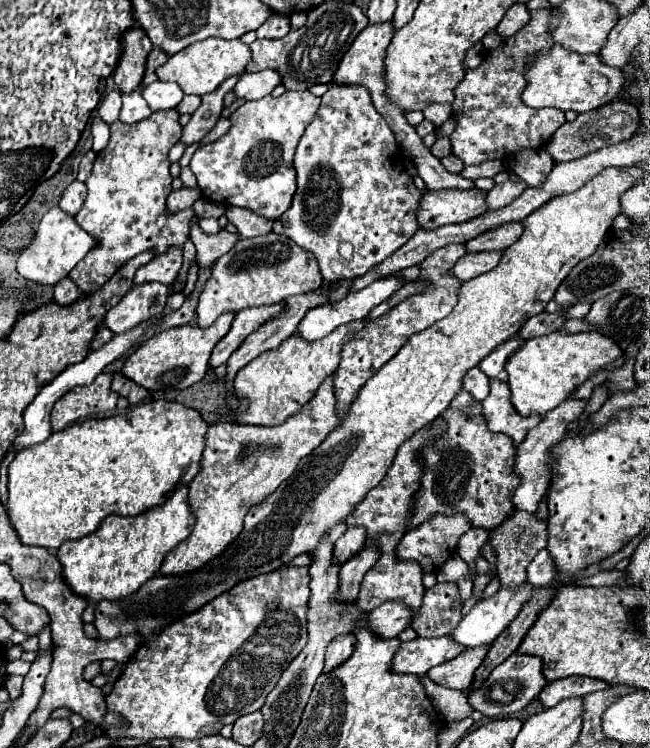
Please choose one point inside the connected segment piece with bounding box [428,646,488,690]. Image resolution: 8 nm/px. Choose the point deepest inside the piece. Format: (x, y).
(457, 674)

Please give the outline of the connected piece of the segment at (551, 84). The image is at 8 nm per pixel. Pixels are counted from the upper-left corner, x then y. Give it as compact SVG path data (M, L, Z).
M554 44L552 50L540 52L536 60L526 70L528 86L522 94L524 104L532 108L546 108L554 106L560 110L576 110L576 112L588 112L594 108L600 108L608 102L612 102L618 92L622 90L626 76L620 68L608 66L602 62L596 54L578 56L562 48L560 44Z

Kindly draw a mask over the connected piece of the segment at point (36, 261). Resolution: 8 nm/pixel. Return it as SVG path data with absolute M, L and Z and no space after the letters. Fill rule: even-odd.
M54 206L40 220L32 244L22 250L22 254L18 258L18 272L20 272L20 276L34 280L38 284L54 286L68 276L68 272L88 254L88 250L92 246L94 246L92 236L84 234L84 230L76 224L74 216L70 216L64 210L60 210L58 206Z

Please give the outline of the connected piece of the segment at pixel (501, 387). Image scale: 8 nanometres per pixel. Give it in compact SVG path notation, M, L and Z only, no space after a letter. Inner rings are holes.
M494 378L490 380L490 394L482 400L482 412L488 422L488 428L492 432L508 434L516 446L526 438L532 426L538 426L542 422L538 414L520 418L520 414L516 414L516 408L510 402L510 386Z

